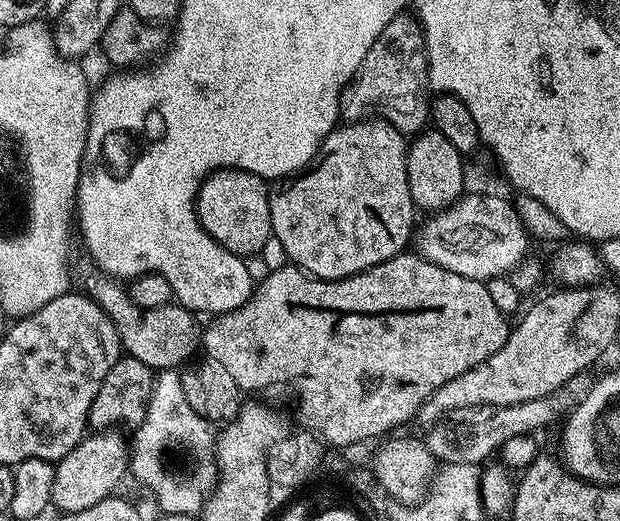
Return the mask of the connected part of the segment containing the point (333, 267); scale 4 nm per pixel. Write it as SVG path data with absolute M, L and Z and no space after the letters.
M352 120L333 129L316 152L316 157L291 179L288 187L280 186L268 195L272 238L280 241L289 263L299 266L313 278L325 278L337 282L351 274L361 274L371 266L382 264L396 257L405 249L408 236L413 235L412 213L414 207L410 196L410 184L406 164L408 142L391 122L364 122Z

